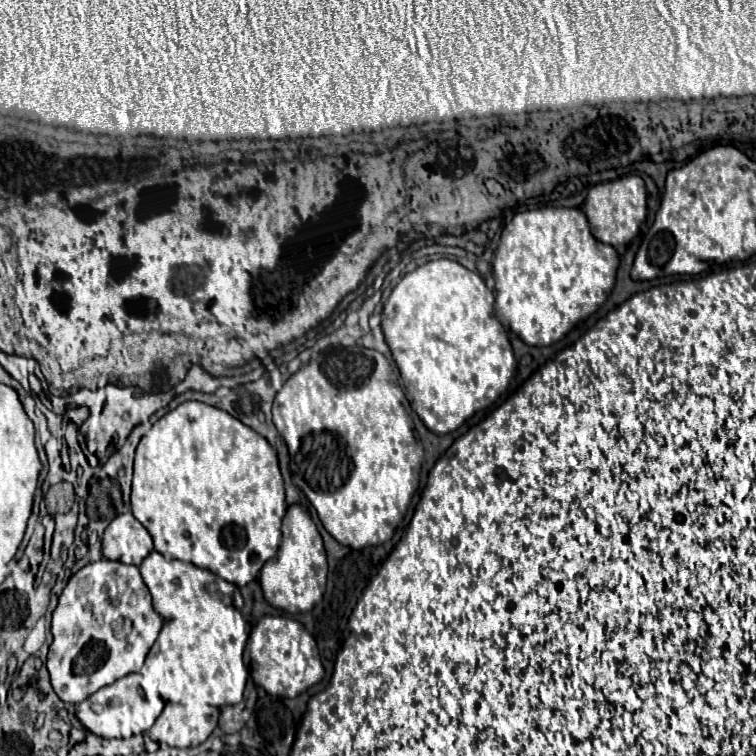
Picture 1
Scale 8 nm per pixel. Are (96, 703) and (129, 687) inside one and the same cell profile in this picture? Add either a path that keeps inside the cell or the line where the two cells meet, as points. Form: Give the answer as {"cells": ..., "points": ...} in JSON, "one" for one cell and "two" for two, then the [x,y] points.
{"cells":"one","points":[[113,691]]}

